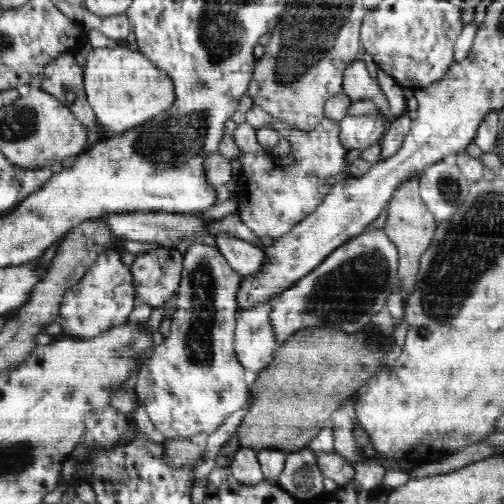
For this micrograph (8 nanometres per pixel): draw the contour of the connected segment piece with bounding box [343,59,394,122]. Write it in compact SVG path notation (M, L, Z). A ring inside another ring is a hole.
M354 59L344 69L343 93L348 99L352 99L352 102L371 100L376 105L377 112L384 119L390 122L394 118L384 91L376 79L370 76L370 72L362 60Z

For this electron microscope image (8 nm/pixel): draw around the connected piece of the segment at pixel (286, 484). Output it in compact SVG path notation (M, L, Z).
M317 441L308 442L308 446L286 454L284 468L275 482L296 500L312 501L325 493L324 475L315 461L318 448Z

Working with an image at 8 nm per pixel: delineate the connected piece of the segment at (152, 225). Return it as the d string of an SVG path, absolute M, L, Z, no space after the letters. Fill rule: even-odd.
M114 212L105 213L109 233L124 241L160 242L170 249L178 246L180 238L202 232L202 218L192 214L168 212Z

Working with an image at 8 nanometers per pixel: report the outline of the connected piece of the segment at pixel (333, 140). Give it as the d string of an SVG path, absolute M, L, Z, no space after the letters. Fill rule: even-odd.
M253 105L246 114L246 122L237 126L233 136L244 152L240 156L242 174L238 176L239 217L257 237L279 239L287 234L316 210L334 184L351 177L351 167L344 160L347 148L340 141L340 121L324 117L313 130L300 131ZM280 138L289 142L290 154L280 158L278 166L266 150L278 145Z

